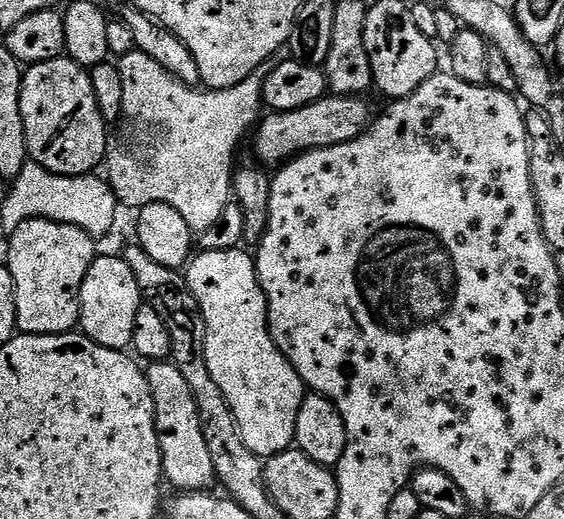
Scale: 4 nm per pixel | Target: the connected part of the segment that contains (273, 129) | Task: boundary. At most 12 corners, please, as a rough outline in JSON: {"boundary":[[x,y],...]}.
{"boundary":[[326,94],[299,110],[273,112],[253,148],[280,166],[312,148],[358,140],[369,108]]}

